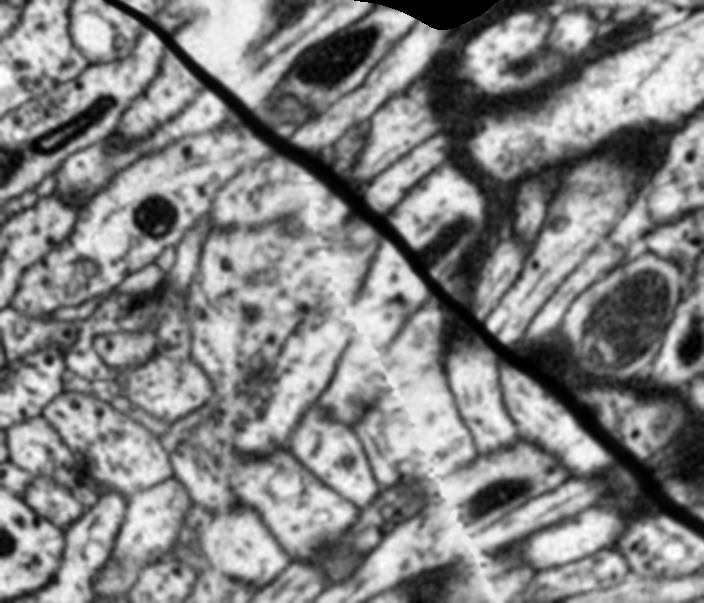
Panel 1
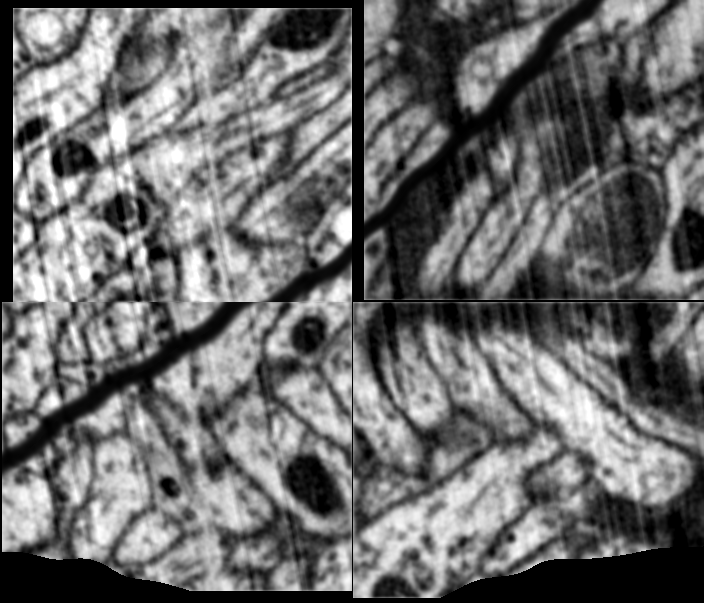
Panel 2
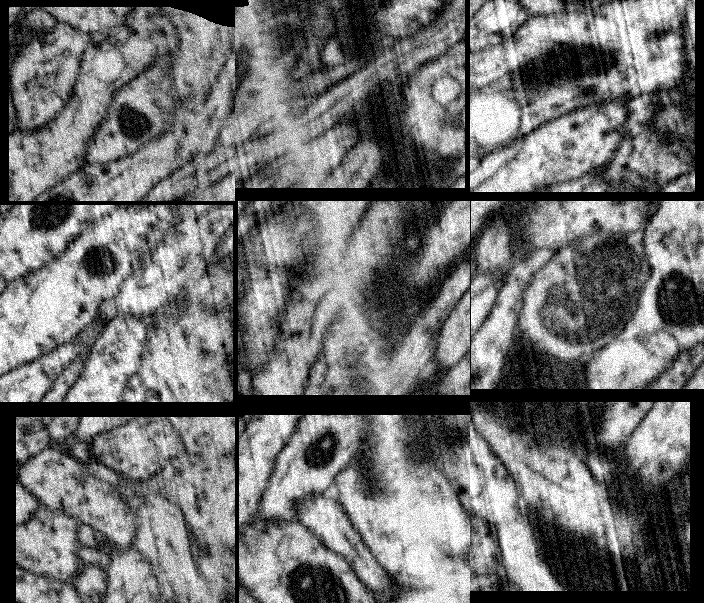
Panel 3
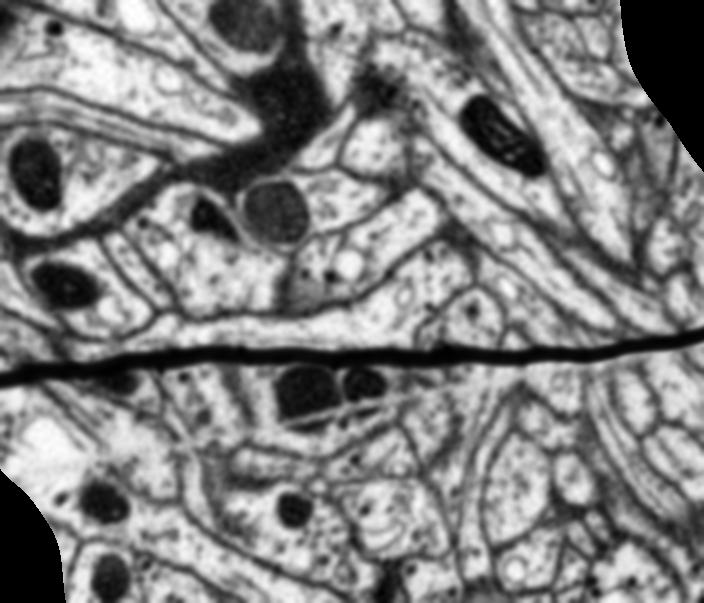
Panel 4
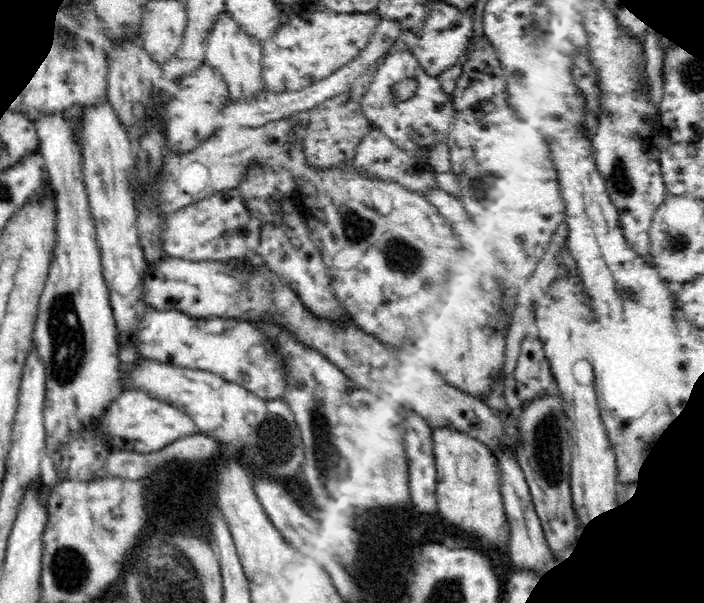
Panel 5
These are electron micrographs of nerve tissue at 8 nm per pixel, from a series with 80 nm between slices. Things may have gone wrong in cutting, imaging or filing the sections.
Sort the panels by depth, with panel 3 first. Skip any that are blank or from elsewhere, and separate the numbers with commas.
3, 2, 1, 5, 4

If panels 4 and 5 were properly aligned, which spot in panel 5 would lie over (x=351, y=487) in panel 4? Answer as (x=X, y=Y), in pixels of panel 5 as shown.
(x=429, y=166)

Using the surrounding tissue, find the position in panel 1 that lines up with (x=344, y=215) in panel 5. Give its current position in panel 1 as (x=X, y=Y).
(x=250, y=331)

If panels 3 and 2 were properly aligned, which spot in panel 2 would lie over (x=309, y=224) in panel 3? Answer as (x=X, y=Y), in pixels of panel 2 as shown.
(x=324, y=182)

